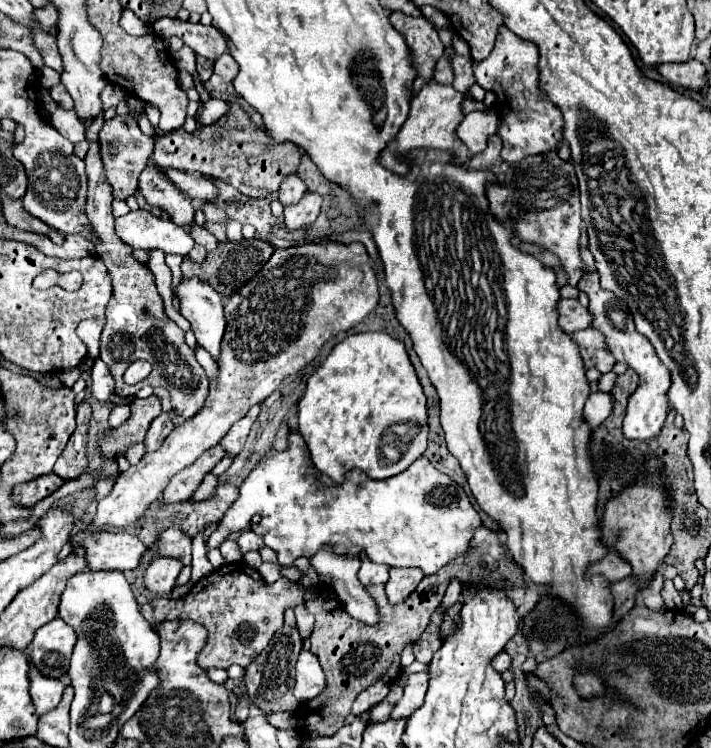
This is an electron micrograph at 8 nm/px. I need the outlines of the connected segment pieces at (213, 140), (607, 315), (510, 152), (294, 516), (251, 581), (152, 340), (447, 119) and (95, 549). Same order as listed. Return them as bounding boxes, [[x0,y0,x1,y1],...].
[[151,102,301,198],[577,272,671,440],[473,26,563,162],[207,428,483,574],[141,562,305,668],[85,140,209,424],[379,80,463,176],[73,530,147,570]]

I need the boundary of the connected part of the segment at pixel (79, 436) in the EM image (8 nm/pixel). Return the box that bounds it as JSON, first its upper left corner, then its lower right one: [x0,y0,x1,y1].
[53,402,91,480]

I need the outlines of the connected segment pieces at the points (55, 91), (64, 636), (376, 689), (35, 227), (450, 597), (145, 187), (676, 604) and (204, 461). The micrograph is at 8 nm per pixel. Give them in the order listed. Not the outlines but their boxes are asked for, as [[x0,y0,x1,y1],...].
[[50,84,74,110],[31,618,75,680],[351,682,389,716],[3,200,53,234],[441,578,463,616],[137,162,195,228],[661,580,683,610],[163,444,225,504]]

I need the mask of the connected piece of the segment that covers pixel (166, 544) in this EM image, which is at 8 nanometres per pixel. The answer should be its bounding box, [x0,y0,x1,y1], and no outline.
[157,528,191,566]

